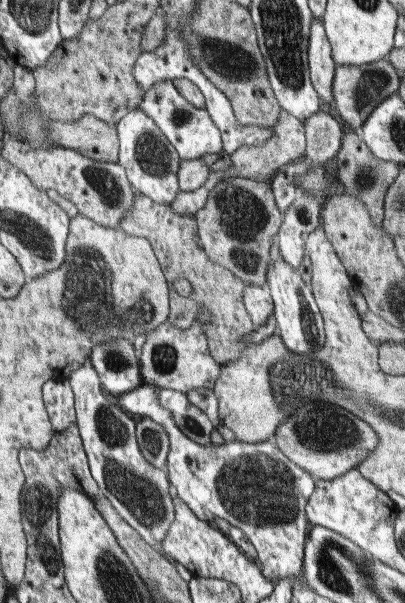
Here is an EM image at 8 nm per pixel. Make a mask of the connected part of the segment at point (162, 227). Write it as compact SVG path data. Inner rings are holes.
M134 192L133 207L125 212L120 229L126 235L142 236L150 241L169 288L167 320L180 329L188 329L197 319L198 306L206 306L214 315L212 323L205 329L210 354L221 366L238 360L248 347L243 343L243 338L255 329L243 303L246 284L234 273L211 262L204 250L200 249L195 241L197 220L194 215L179 215L170 205L161 205L144 197L144 194ZM176 278L186 278L192 285L192 292L188 297L182 297L174 290L172 284Z

